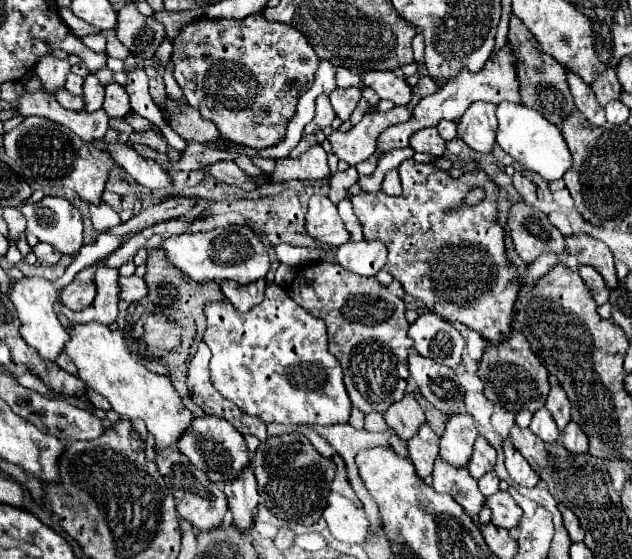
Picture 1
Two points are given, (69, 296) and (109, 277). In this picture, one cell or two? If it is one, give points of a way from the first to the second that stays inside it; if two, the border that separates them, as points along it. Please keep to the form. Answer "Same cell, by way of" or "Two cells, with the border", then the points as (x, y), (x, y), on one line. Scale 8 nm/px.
Two cells, with the border (59, 303), (72, 311), (82, 311), (82, 309), (90, 307), (96, 298), (95, 274), (100, 265)

